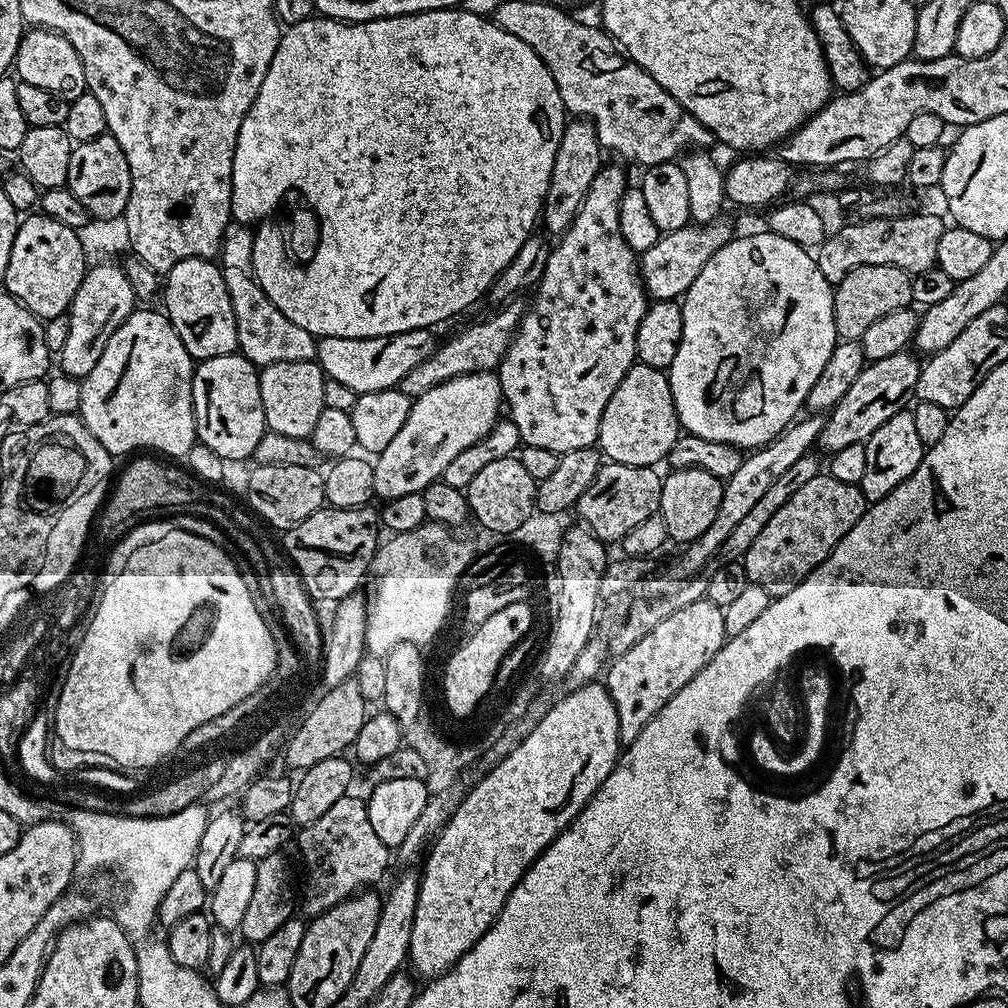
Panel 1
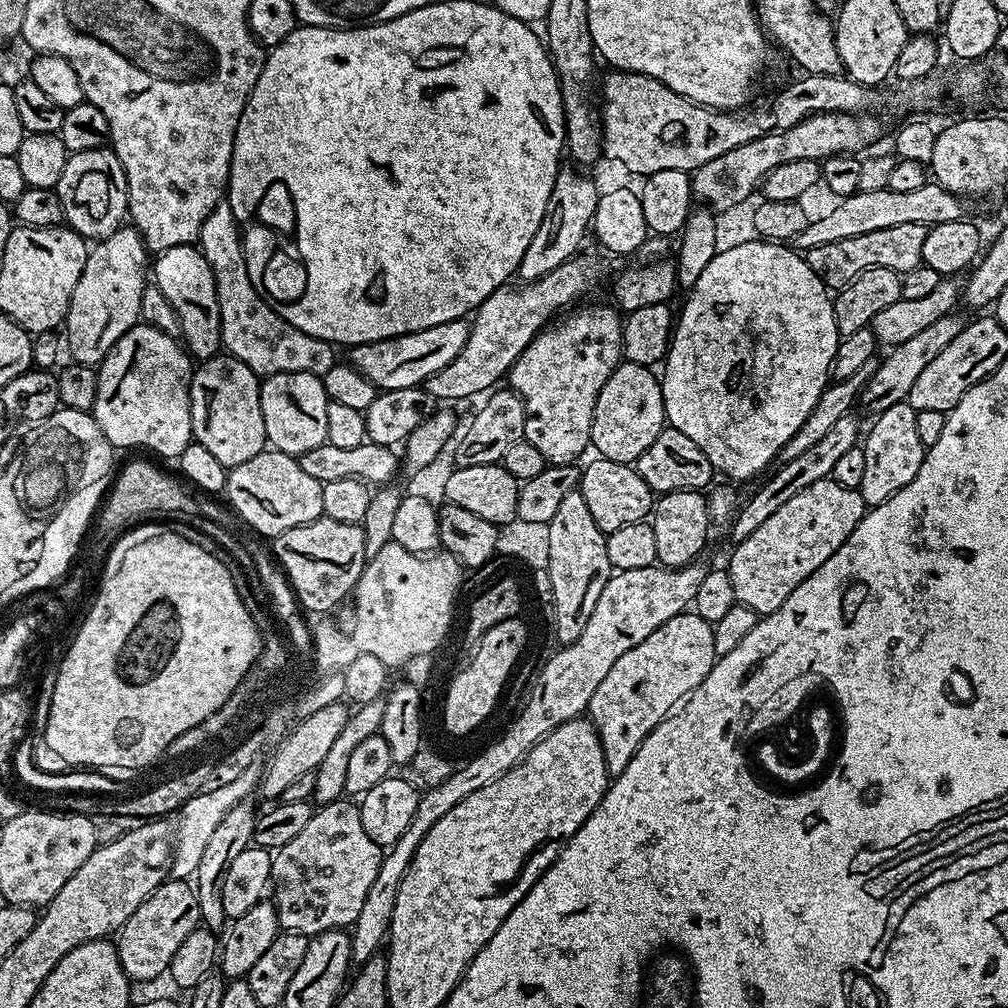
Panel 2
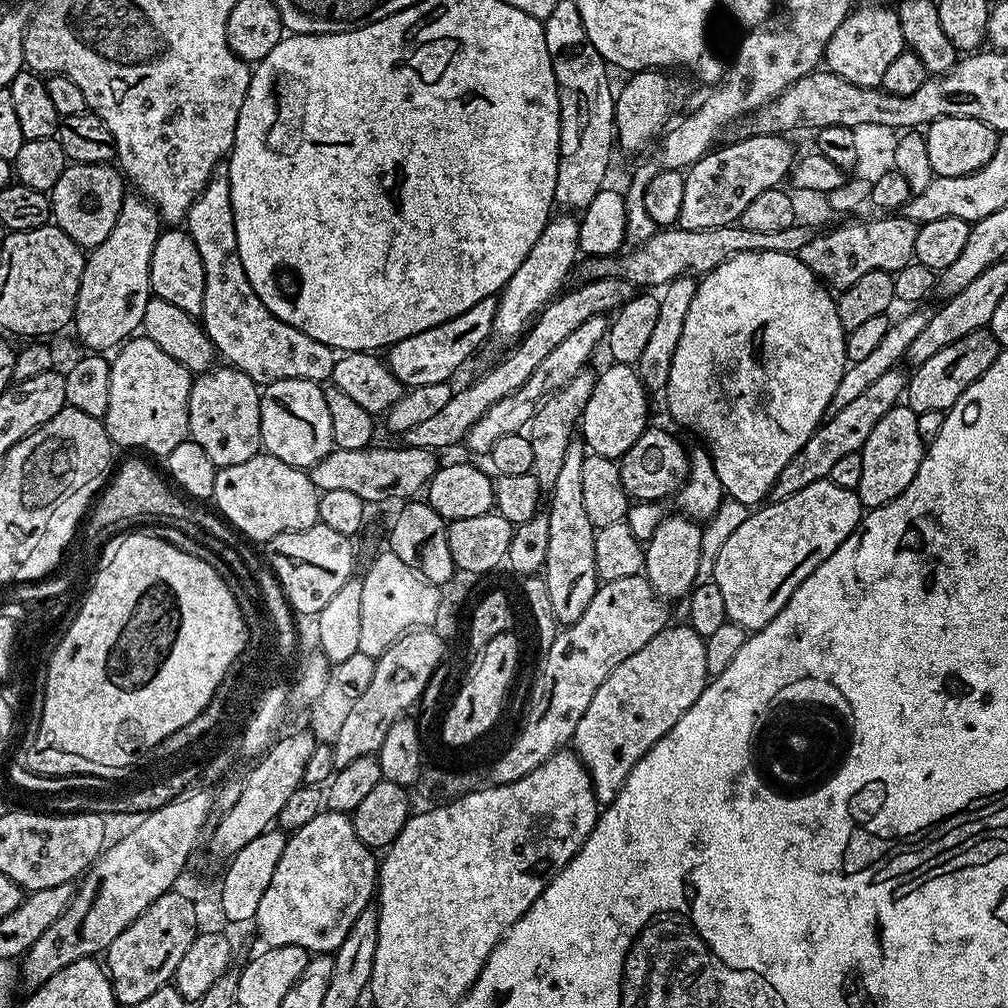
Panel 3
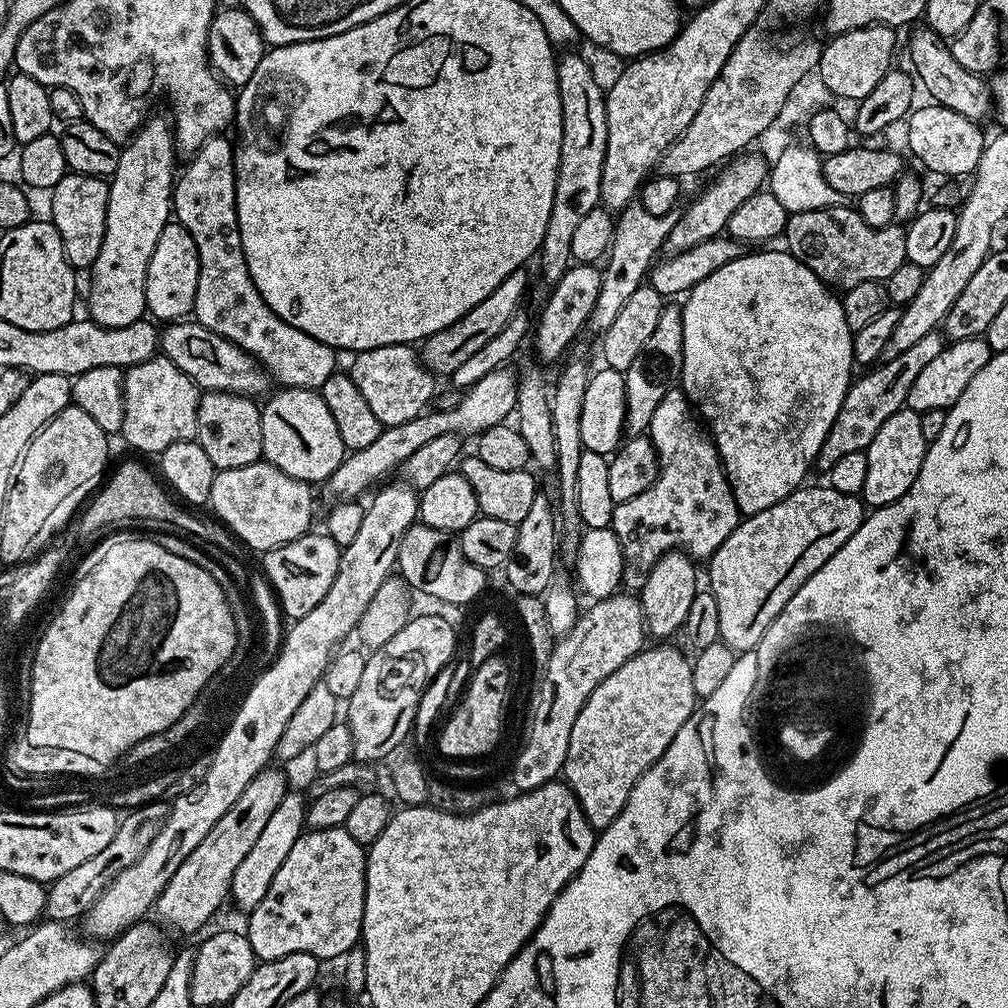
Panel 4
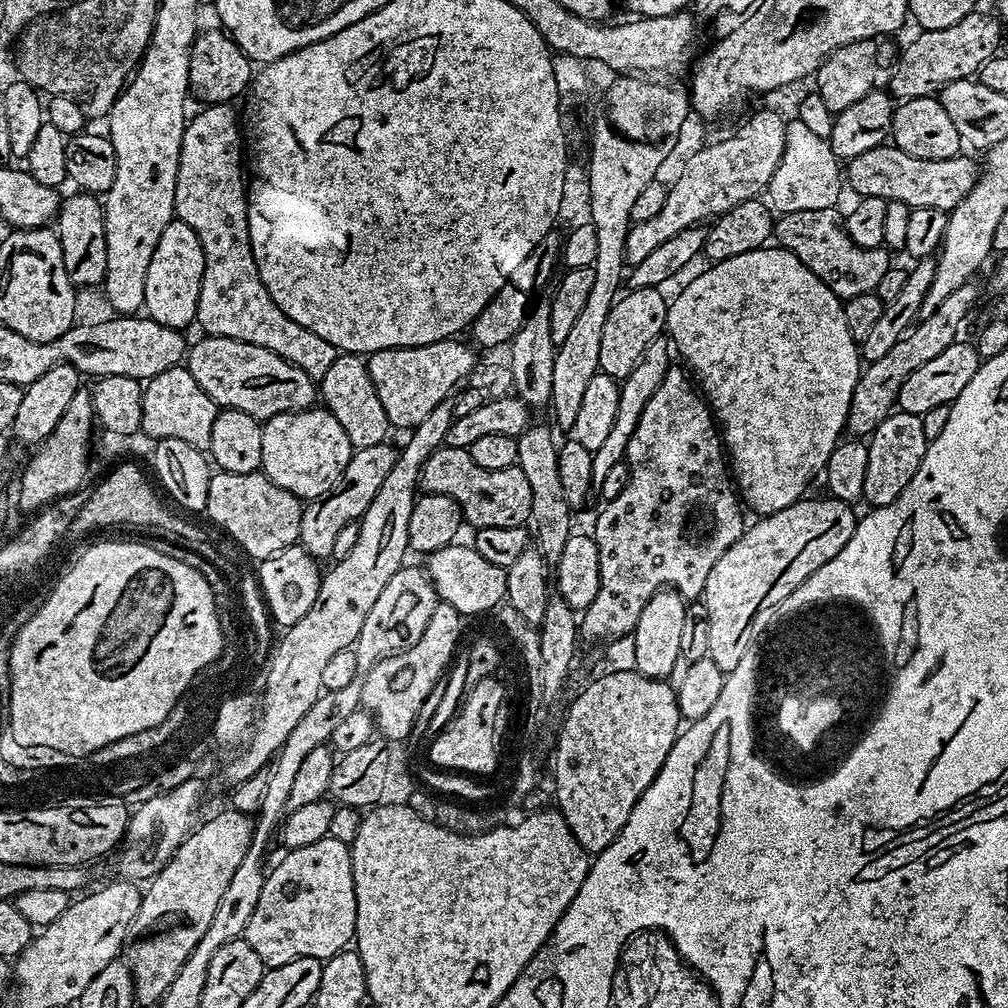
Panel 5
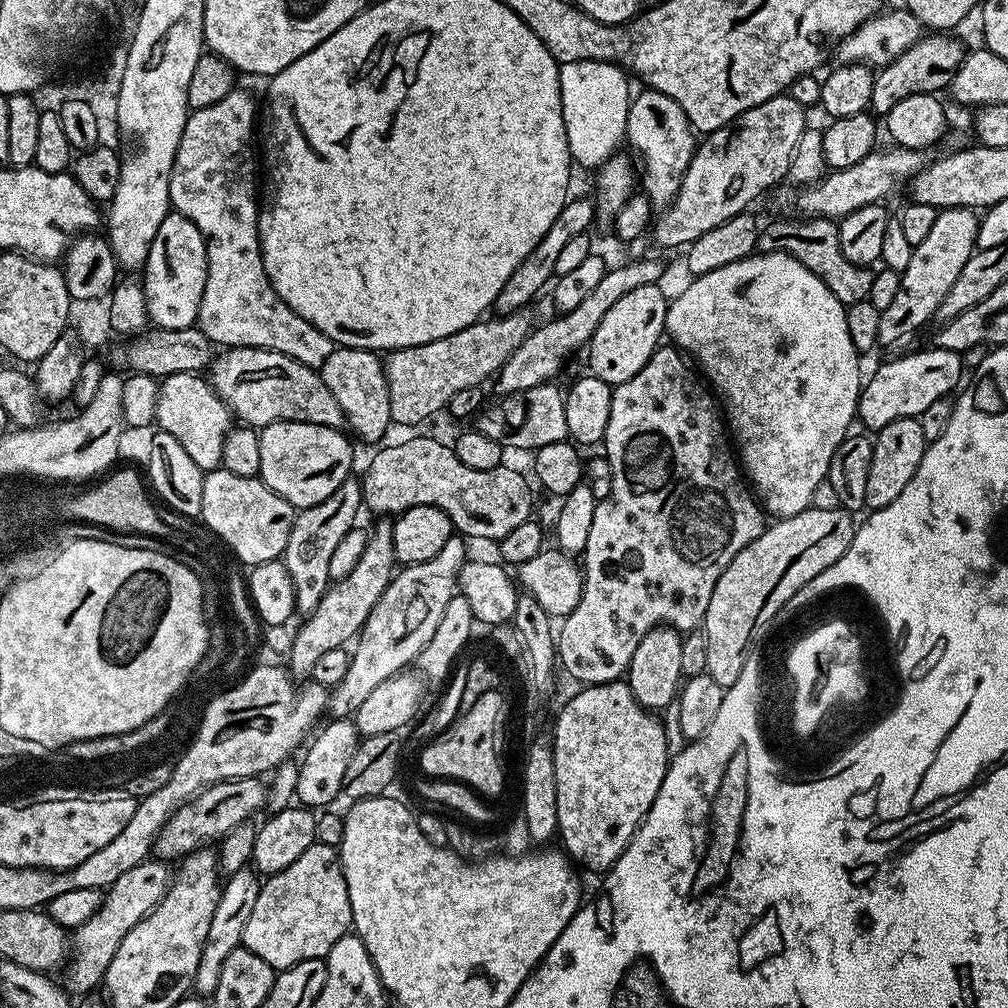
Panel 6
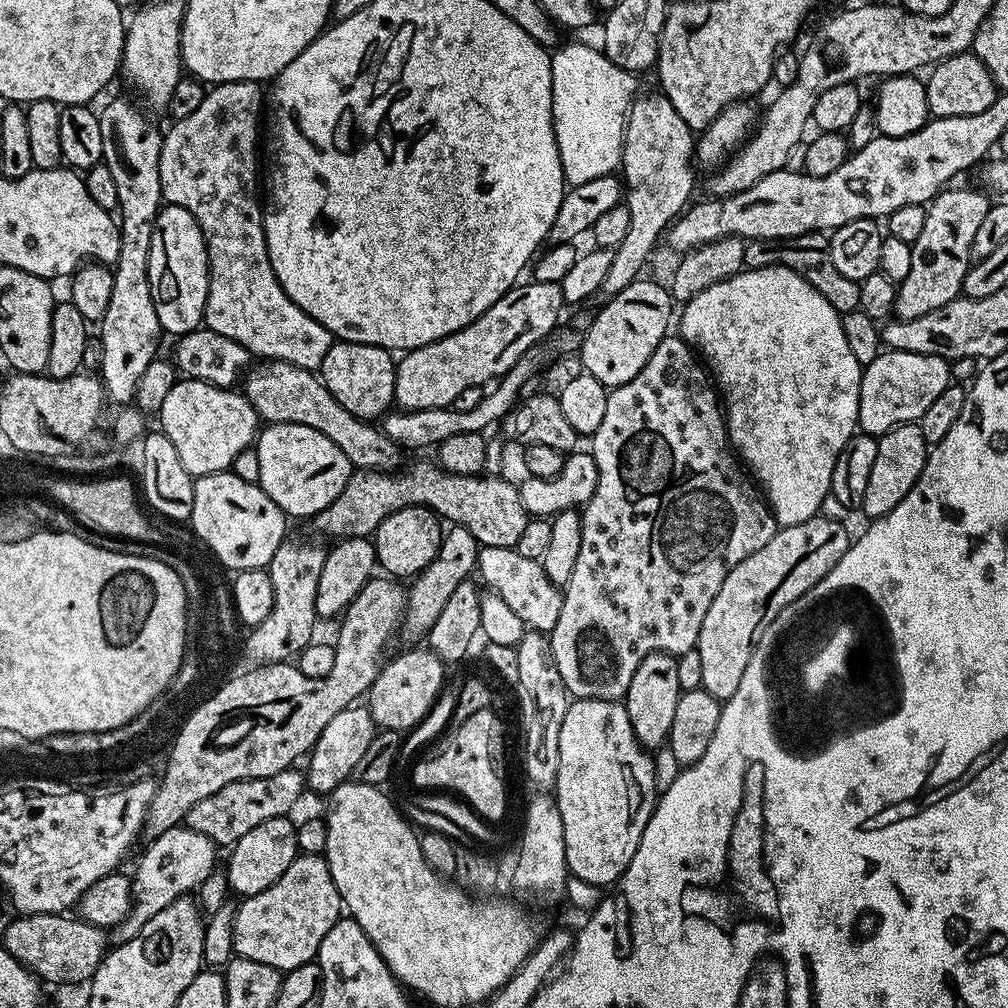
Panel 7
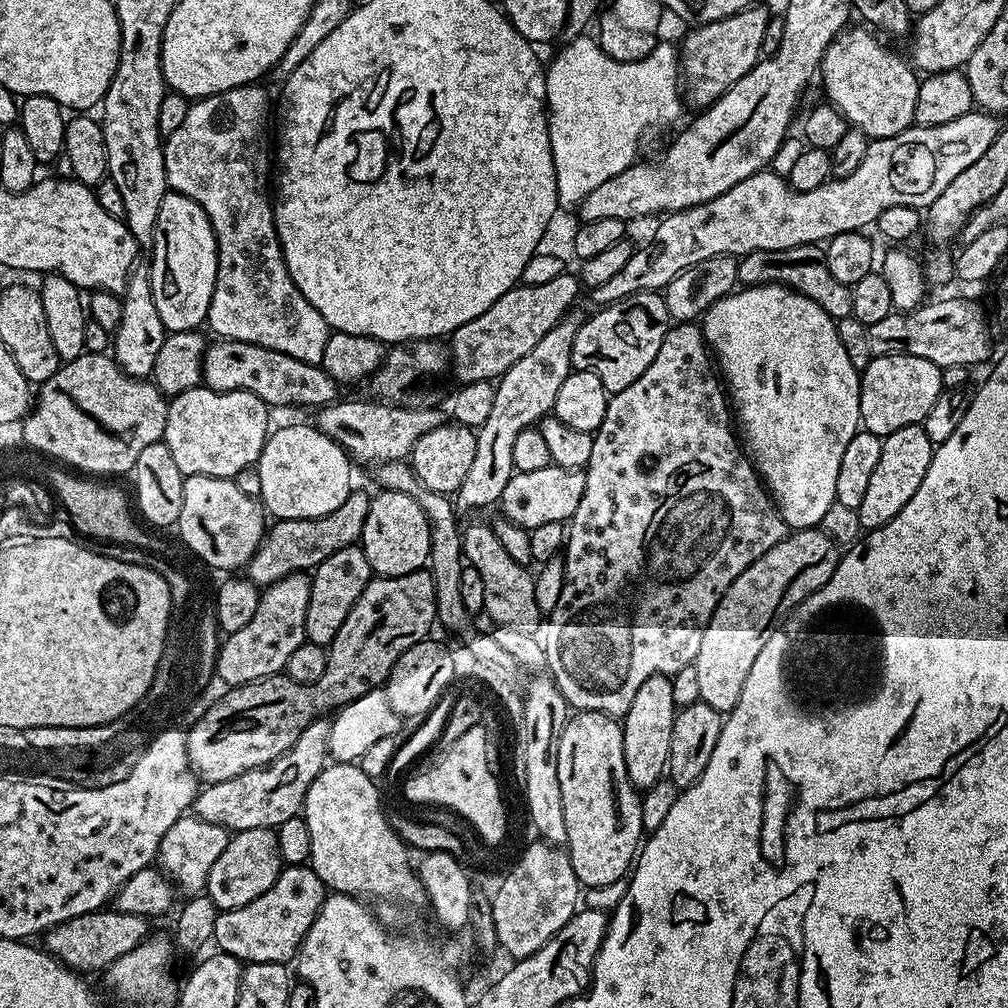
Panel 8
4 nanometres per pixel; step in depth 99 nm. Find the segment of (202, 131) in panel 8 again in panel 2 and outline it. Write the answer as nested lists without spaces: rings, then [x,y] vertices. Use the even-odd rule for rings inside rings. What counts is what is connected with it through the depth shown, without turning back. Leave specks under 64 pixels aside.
[[[227,202],[214,206],[206,222],[202,222],[198,247],[206,262],[210,262],[210,270],[214,270],[218,310],[222,314],[222,348],[227,355],[246,362],[246,366],[261,378],[283,372],[309,372],[322,378],[330,366],[338,363],[337,349],[333,345],[286,322],[286,318],[278,315],[264,299],[254,282],[250,282],[244,257],[242,224]]]

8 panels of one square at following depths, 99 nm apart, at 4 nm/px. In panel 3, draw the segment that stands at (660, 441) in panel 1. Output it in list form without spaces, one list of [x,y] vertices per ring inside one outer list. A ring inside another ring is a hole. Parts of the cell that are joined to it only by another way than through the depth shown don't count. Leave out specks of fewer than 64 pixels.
[[[609,363],[609,368],[595,377],[592,393],[584,407],[584,414],[578,425],[583,443],[589,453],[619,461],[621,456],[638,442],[644,429],[649,427],[648,399],[650,393],[640,380],[631,364]]]

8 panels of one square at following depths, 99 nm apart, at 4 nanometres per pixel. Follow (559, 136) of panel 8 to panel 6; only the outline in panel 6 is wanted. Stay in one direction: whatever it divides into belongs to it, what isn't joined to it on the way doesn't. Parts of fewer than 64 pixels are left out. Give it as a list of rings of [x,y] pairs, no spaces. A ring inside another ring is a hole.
[[[583,60],[560,65],[562,118],[566,122],[566,142],[577,165],[599,169],[617,151],[625,139],[630,103],[625,69],[607,60]]]

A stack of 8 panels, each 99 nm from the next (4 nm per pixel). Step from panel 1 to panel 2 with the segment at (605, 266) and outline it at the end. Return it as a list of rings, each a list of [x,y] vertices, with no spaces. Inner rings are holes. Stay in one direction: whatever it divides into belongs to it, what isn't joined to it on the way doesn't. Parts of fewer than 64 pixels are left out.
[[[608,304],[577,307],[572,310],[577,312],[569,311],[549,323],[508,371],[507,387],[522,398],[528,415],[524,439],[542,450],[549,465],[576,464],[579,456],[589,451],[598,394],[602,394],[606,378],[624,360],[624,320]]]

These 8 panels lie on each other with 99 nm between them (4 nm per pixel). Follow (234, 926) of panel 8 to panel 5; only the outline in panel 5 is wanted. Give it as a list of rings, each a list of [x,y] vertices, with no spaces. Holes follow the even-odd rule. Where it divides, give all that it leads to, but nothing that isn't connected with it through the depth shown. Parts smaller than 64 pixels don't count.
[[[326,835],[310,846],[293,848],[264,878],[262,894],[258,894],[258,906],[250,914],[250,922],[244,927],[243,939],[254,946],[254,954],[262,958],[265,969],[277,968],[298,958],[314,958],[321,962],[334,954],[345,951],[356,935],[356,899],[354,898],[354,868],[351,847],[338,838]]]

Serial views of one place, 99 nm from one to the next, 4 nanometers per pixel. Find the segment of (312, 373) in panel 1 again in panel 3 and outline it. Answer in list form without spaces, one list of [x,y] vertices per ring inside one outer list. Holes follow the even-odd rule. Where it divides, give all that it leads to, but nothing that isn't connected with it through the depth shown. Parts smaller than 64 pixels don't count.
[[[286,378],[263,385],[260,393],[260,442],[263,451],[274,458],[282,458],[282,462],[295,468],[310,470],[315,464],[322,462],[322,458],[326,458],[326,454],[334,447],[330,430],[330,410],[326,410],[324,388],[315,380],[302,378]]]

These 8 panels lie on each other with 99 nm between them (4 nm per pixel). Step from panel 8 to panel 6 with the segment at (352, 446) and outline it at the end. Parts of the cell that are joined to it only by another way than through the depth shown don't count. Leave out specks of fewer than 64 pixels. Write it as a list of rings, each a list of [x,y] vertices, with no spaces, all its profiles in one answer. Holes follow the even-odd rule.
[[[636,258],[630,263],[624,264],[621,268],[609,267],[605,271],[602,282],[594,286],[594,291],[585,298],[574,310],[561,312],[553,315],[553,320],[548,320],[544,325],[533,327],[528,337],[510,354],[508,361],[504,363],[498,375],[495,377],[497,393],[507,394],[510,392],[521,392],[530,390],[539,384],[546,384],[557,379],[556,375],[564,368],[564,363],[575,354],[576,351],[583,349],[591,340],[598,322],[602,322],[602,317],[606,315],[606,310],[622,298],[622,294],[630,294],[630,290],[638,290],[638,286],[650,286],[660,284],[664,268],[656,260],[649,258]]]

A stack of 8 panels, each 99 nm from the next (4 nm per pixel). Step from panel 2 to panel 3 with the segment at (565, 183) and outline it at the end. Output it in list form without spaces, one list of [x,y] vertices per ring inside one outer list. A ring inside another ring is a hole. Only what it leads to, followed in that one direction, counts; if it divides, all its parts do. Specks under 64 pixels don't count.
[[[568,212],[559,214],[549,219],[548,225],[543,228],[530,254],[523,260],[522,265],[518,266],[518,270],[511,275],[510,282],[499,293],[494,326],[489,336],[490,344],[498,350],[515,347],[541,309],[560,294],[576,258],[579,259],[579,219]]]

